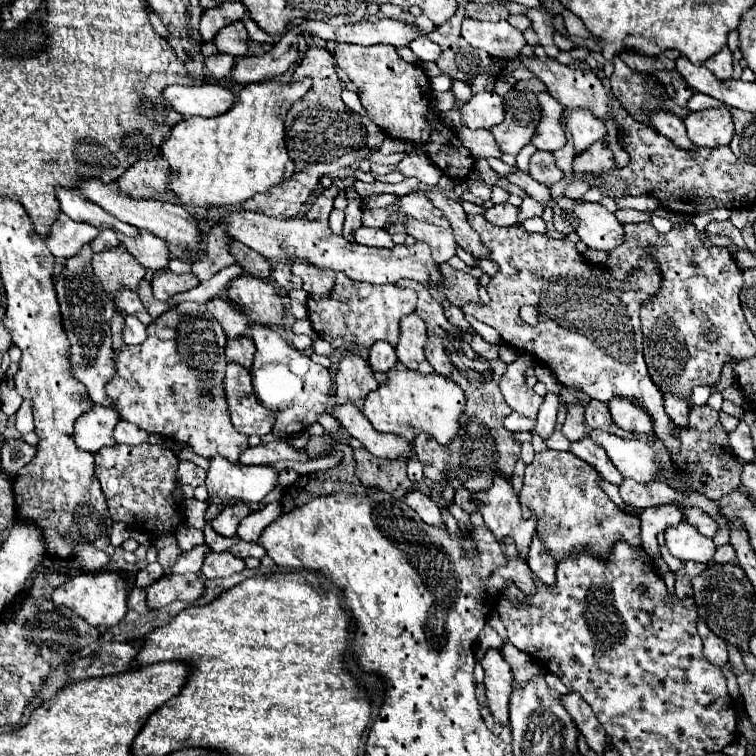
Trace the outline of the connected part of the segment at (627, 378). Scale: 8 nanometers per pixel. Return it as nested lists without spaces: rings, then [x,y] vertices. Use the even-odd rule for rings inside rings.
[[[470,216],[470,226],[480,234],[482,242],[490,248],[490,260],[498,262],[500,270],[496,276],[490,278],[488,294],[490,304],[466,304],[462,306],[464,314],[472,314],[480,322],[492,326],[498,330],[502,340],[508,346],[514,346],[520,352],[536,356],[542,364],[552,368],[558,382],[586,392],[590,398],[600,400],[608,404],[612,398],[626,398],[642,406],[652,422],[654,422],[654,436],[664,442],[668,448],[674,466],[680,472],[686,472],[686,460],[680,456],[680,442],[676,426],[670,422],[670,418],[664,414],[664,398],[658,394],[658,388],[648,376],[648,368],[642,356],[642,330],[640,330],[640,304],[642,296],[638,300],[638,292],[628,294],[628,280],[618,282],[608,268],[594,266],[582,258],[582,254],[576,250],[576,244],[570,240],[552,240],[546,234],[530,234],[522,226],[510,226],[500,228],[490,224],[484,216]],[[534,304],[540,308],[540,320],[536,326],[524,326],[522,318],[518,314],[520,306]]]

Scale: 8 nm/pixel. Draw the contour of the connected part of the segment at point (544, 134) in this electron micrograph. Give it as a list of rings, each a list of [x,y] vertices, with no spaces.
[[[540,92],[538,102],[542,106],[542,122],[538,126],[538,132],[532,138],[532,144],[538,150],[546,150],[546,152],[554,152],[554,150],[564,148],[566,136],[560,126],[560,114],[564,108],[548,92]]]

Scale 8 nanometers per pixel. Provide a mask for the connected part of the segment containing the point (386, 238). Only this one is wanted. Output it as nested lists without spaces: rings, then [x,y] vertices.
[[[358,228],[354,232],[354,238],[358,244],[362,246],[374,246],[374,248],[394,248],[392,236],[386,230],[378,230],[378,228]]]

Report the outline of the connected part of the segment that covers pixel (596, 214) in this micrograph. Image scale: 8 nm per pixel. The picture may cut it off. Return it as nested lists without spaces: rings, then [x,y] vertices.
[[[582,202],[570,212],[570,216],[580,220],[576,234],[590,250],[610,252],[624,242],[622,224],[598,202]]]

